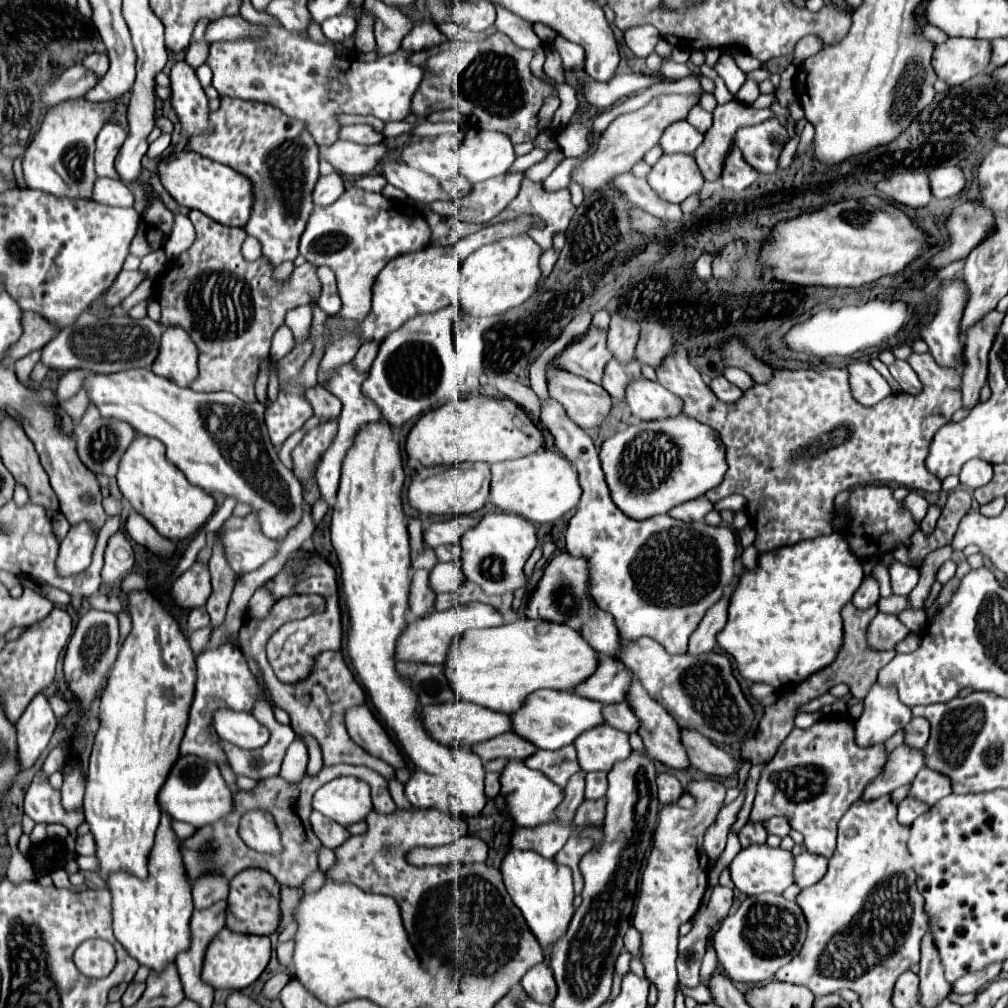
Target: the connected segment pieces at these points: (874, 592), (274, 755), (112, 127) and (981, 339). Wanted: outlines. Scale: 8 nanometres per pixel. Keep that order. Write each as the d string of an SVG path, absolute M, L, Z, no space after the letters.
M865 575L861 587L857 589L853 597L853 605L859 609L867 609L869 605L875 605L879 601L879 581L873 575Z
M261 699L257 701L253 715L257 717L259 723L263 723L269 729L269 733L271 733L269 743L261 749L245 751L245 749L237 749L235 745L229 745L227 741L223 741L223 749L237 775L245 775L255 781L261 781L261 779L275 777L279 773L287 747L295 741L295 733L291 727L279 725L273 717L271 705Z
M107 123L97 135L97 151L95 151L95 173L97 177L119 179L119 173L113 165L115 155L119 153L127 133L117 123Z
M993 309L989 311L981 321L977 321L967 331L967 367L963 373L963 409L971 411L979 403L979 391L987 383L987 367L989 367L989 351L993 347L993 341L997 337L997 331L1003 321L1003 313Z

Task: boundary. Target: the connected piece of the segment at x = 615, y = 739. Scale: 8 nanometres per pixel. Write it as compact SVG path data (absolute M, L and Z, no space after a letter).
M597 725L573 741L583 771L609 771L615 761L629 757L629 735L609 725Z

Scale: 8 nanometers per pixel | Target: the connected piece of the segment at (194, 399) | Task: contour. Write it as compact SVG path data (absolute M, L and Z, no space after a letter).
M129 369L111 375L91 375L85 379L83 387L89 391L89 399L97 405L103 417L115 417L127 421L147 437L159 439L167 447L167 457L175 463L189 483L209 491L209 493L223 493L237 497L237 501L251 503L253 509L259 513L261 529L267 537L283 541L287 531L295 527L301 519L301 483L297 477L281 465L277 457L277 449L269 441L263 413L265 407L261 403L245 403L233 393L195 393L191 389L173 385L173 381L155 375L151 369Z

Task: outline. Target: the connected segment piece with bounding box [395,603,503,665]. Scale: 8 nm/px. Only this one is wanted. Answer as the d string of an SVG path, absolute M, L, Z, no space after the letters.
M469 603L469 605L459 605L457 609L435 611L429 617L421 617L405 625L405 629L397 639L395 661L415 661L415 663L431 663L431 665L443 663L445 653L449 651L449 641L453 641L453 637L459 637L467 629L497 627L501 623L503 623L501 615L495 609L491 609L491 605L485 603Z

